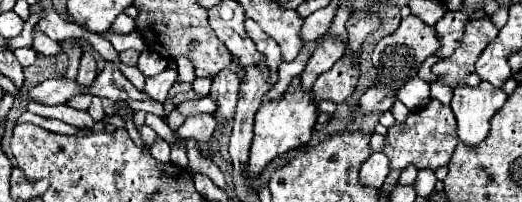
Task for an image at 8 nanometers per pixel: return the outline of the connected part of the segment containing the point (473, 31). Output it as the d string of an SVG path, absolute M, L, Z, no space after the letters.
M489 16L479 20L469 20L465 24L465 34L459 48L453 56L437 62L433 72L439 76L439 82L447 82L451 88L457 84L477 86L481 78L475 74L475 60L481 56L485 46L497 36L497 28Z

